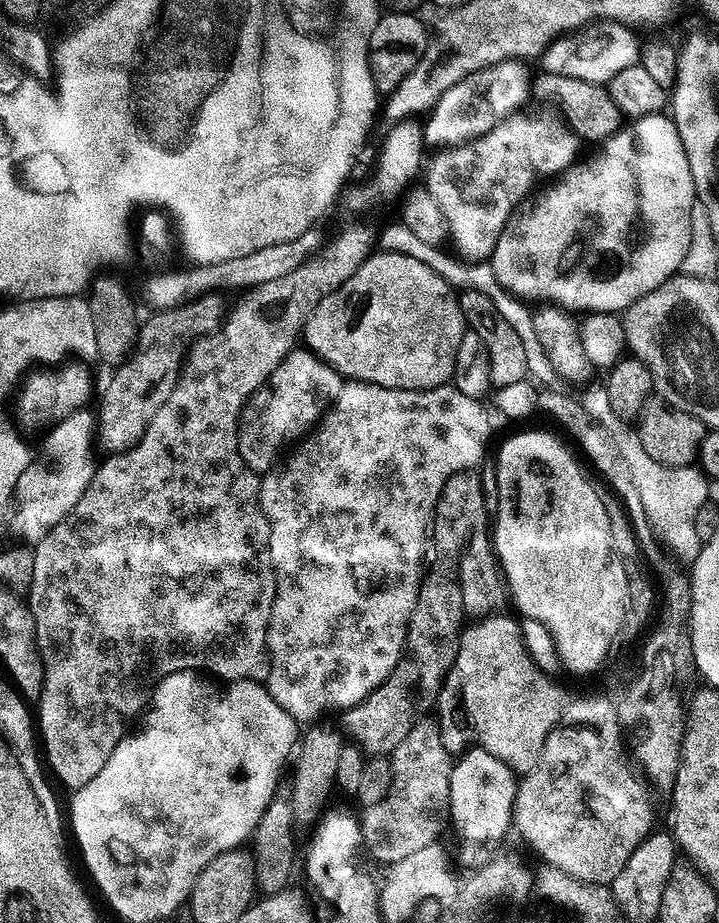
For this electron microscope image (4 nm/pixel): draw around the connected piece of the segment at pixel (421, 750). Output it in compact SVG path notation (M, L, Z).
M435 719L419 720L414 730L410 730L410 734L398 742L390 759L394 778L386 798L363 809L359 817L363 849L381 866L401 862L402 858L409 857L424 846L437 843L441 839L440 831L444 824L446 828L450 820L448 803L454 760L446 746L442 746L440 729L436 727Z

